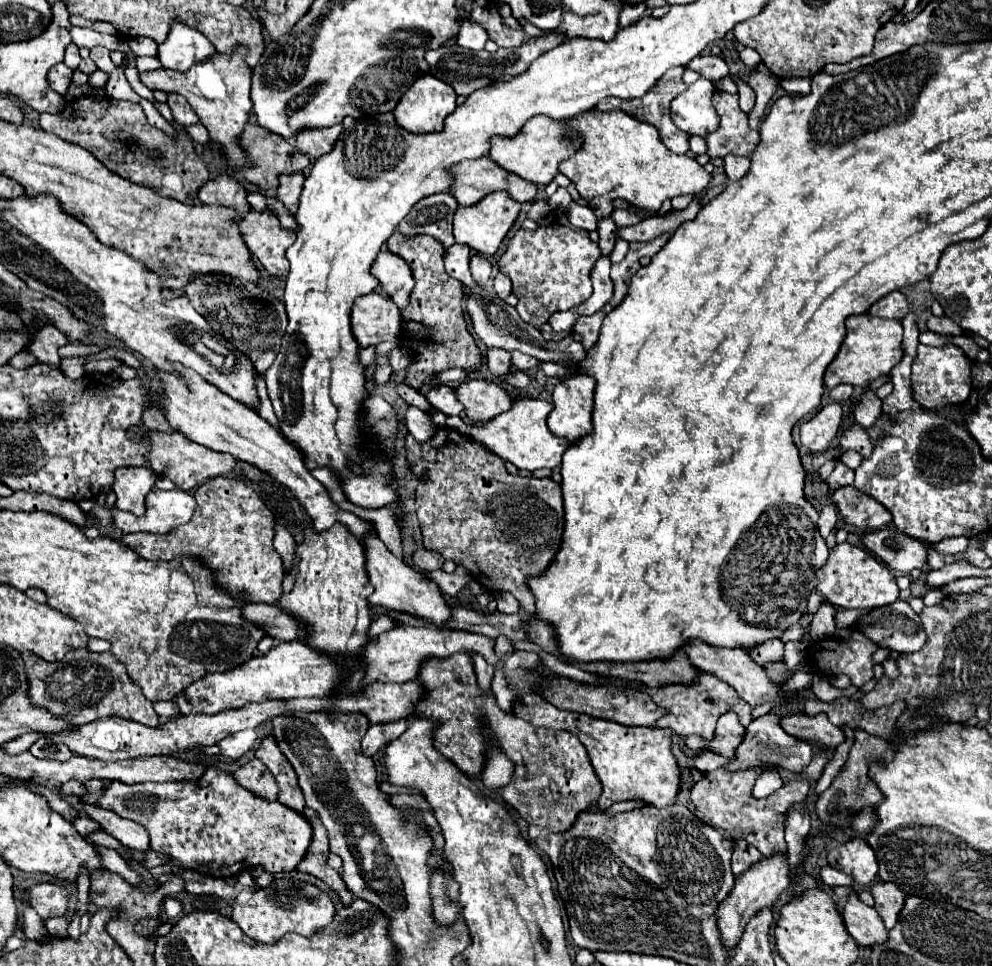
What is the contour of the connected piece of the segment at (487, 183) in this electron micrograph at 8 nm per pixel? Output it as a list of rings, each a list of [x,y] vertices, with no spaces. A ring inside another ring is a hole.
[[[488,156],[460,162],[460,166],[452,166],[452,172],[456,174],[452,194],[456,194],[460,206],[474,206],[496,190],[508,192],[510,198],[520,204],[534,200],[538,194],[536,184],[512,172],[500,170],[500,166],[496,166]]]

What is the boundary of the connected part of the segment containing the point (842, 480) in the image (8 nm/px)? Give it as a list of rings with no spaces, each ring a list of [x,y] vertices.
[[[838,458],[835,460],[834,470],[830,475],[828,499],[830,500],[830,492],[834,492],[836,488],[852,485],[854,483],[855,472],[845,466]]]

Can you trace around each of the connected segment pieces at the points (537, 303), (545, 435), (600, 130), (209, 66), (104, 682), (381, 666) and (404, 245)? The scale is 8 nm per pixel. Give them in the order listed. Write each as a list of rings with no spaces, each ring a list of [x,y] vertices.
[[[557,211],[542,218],[536,230],[520,228],[510,240],[508,250],[498,260],[500,270],[504,270],[514,284],[512,292],[518,296],[516,310],[520,318],[534,328],[546,324],[554,312],[570,310],[592,294],[590,272],[602,256],[600,247],[592,242],[586,230],[558,224]]]
[[[524,398],[524,400],[516,400],[508,412],[496,416],[494,420],[490,420],[484,426],[466,426],[458,416],[454,416],[454,418],[448,416],[445,425],[449,428],[456,428],[460,432],[472,434],[474,440],[482,442],[488,450],[498,454],[502,460],[512,462],[520,470],[530,470],[532,472],[536,468],[560,466],[562,454],[570,446],[570,442],[566,438],[558,438],[548,430],[546,418],[548,418],[550,412],[552,412],[550,402]]]
[[[594,108],[584,114],[576,114],[576,116],[568,118],[566,122],[568,122],[572,134],[576,134],[576,138],[582,138],[582,146],[570,158],[560,162],[560,172],[576,184],[576,190],[580,192],[580,196],[584,200],[590,202],[590,208],[596,212],[598,218],[604,218],[614,210],[610,204],[614,198],[624,198],[642,210],[660,210],[660,206],[666,198],[674,198],[680,194],[698,194],[710,182],[710,174],[694,158],[690,158],[686,154],[680,156],[680,154],[670,152],[660,142],[658,130],[652,124],[640,122],[622,110],[600,112]]]
[[[238,48],[232,54],[214,54],[204,64],[192,66],[188,74],[178,70],[166,70],[166,68],[138,72],[142,84],[148,86],[150,90],[176,92],[188,100],[192,110],[198,114],[200,122],[208,128],[210,140],[220,142],[224,146],[230,170],[238,170],[246,164],[246,156],[244,152],[240,152],[238,146],[238,136],[248,120],[248,112],[252,110],[250,68],[244,64],[244,54],[246,54],[244,48]]]
[[[76,648],[60,662],[48,662],[32,652],[24,652],[22,662],[26,666],[30,702],[48,708],[54,716],[60,716],[70,724],[86,724],[102,716],[130,716],[146,726],[158,724],[152,702],[140,694],[138,686],[132,686],[124,666],[120,666],[112,652],[96,654],[86,648]]]
[[[400,626],[386,634],[380,634],[378,642],[370,642],[364,650],[364,660],[368,662],[368,674],[364,678],[364,684],[370,684],[374,680],[380,682],[394,682],[404,684],[418,676],[420,664],[430,658],[446,658],[454,652],[478,652],[482,654],[490,664],[496,664],[494,654],[494,640],[482,634],[466,632],[466,630],[432,630],[432,628],[418,628],[418,626]]]
[[[394,232],[388,238],[388,250],[402,256],[412,266],[412,274],[416,278],[410,306],[408,306],[408,310],[402,312],[402,318],[416,320],[416,322],[422,322],[432,328],[432,334],[418,334],[418,336],[402,334],[402,338],[400,338],[402,346],[408,346],[416,356],[416,364],[412,364],[408,368],[406,382],[412,388],[418,388],[442,370],[460,366],[460,368],[466,368],[468,372],[472,372],[474,368],[478,368],[480,366],[480,350],[478,350],[472,334],[468,332],[466,320],[464,320],[464,308],[462,308],[462,300],[466,296],[464,286],[462,286],[462,282],[458,282],[446,274],[444,262],[442,262],[444,246],[440,246],[440,242],[436,242],[436,238],[428,238],[428,236],[404,238],[404,234]]]

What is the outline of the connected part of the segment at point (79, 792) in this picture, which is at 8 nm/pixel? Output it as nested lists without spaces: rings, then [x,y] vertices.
[[[66,782],[66,784],[62,784],[60,792],[62,792],[62,796],[78,796],[78,798],[86,796],[86,788],[80,782]]]

